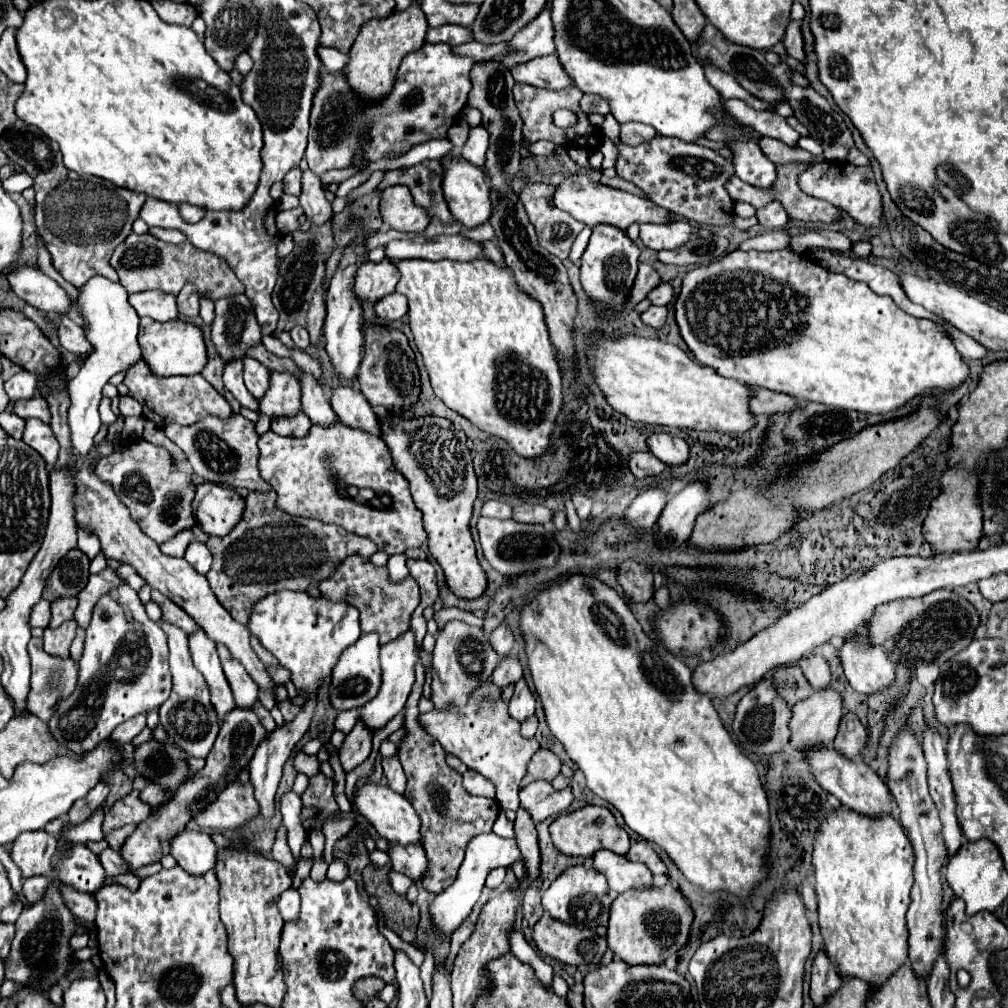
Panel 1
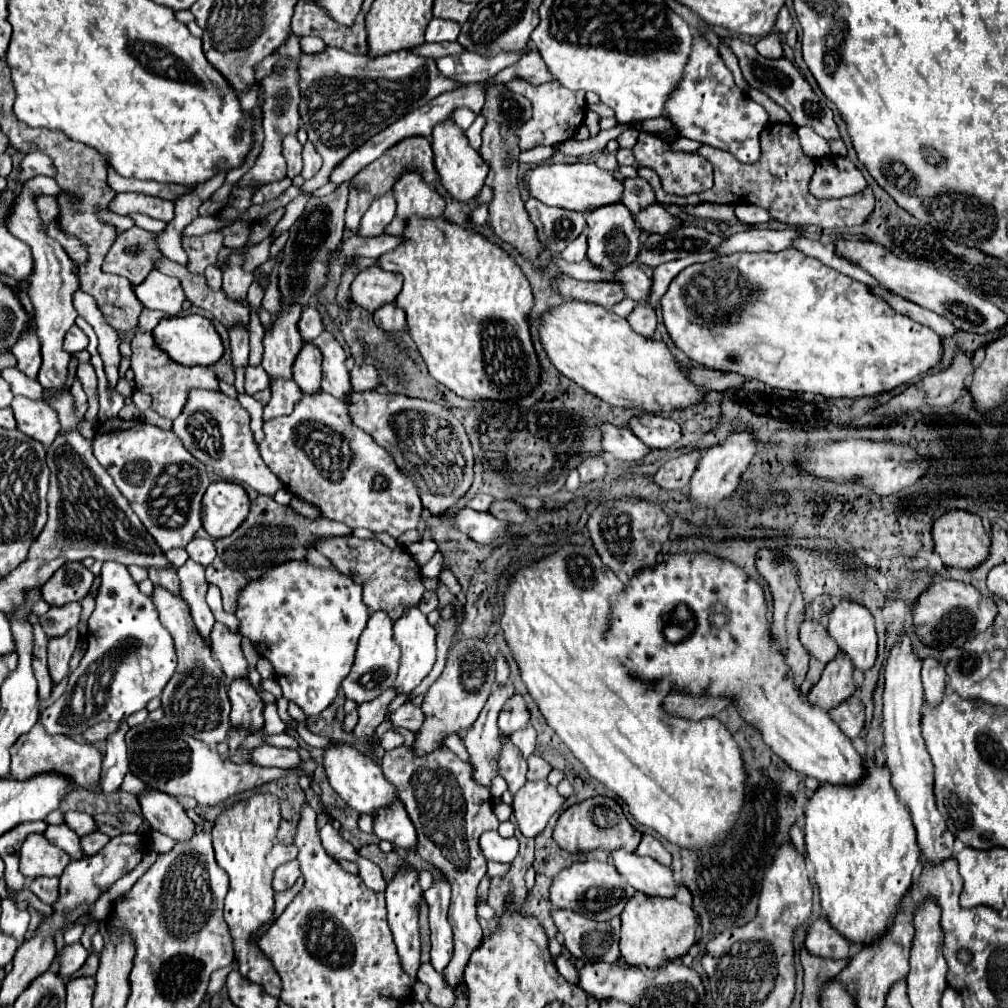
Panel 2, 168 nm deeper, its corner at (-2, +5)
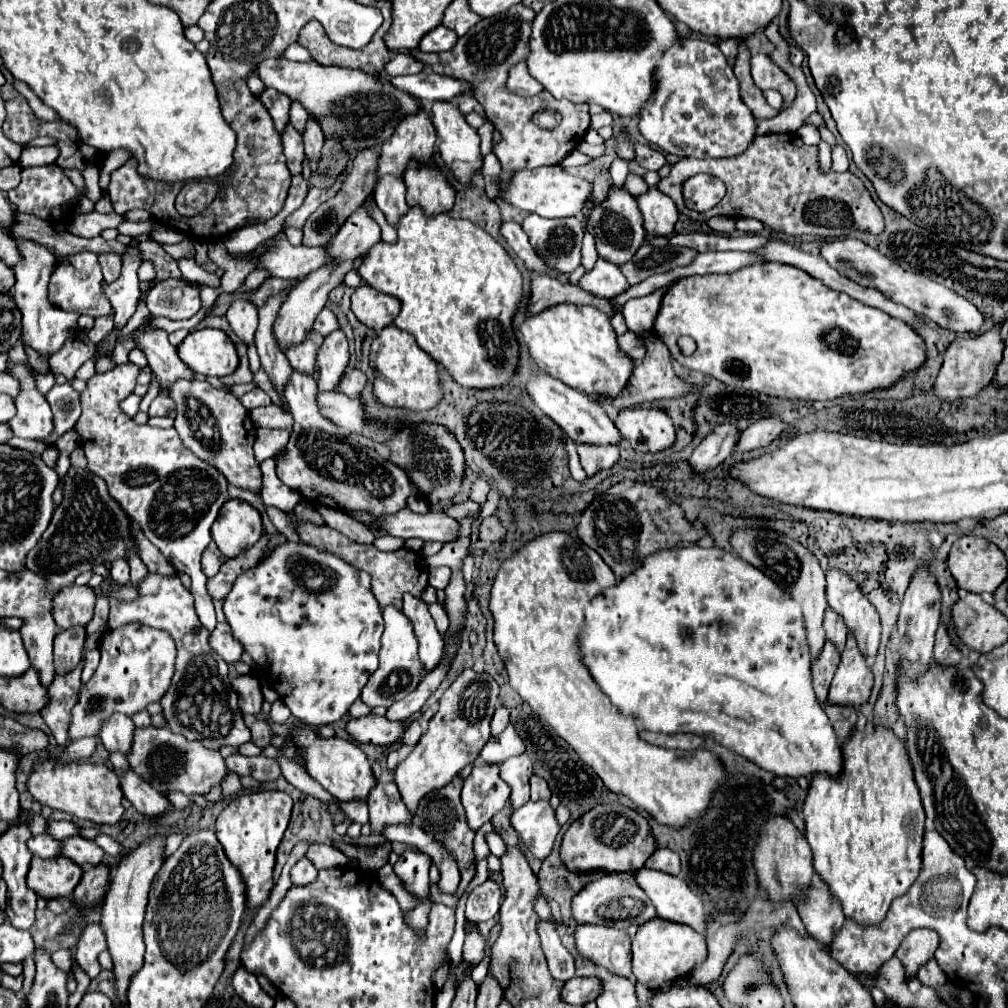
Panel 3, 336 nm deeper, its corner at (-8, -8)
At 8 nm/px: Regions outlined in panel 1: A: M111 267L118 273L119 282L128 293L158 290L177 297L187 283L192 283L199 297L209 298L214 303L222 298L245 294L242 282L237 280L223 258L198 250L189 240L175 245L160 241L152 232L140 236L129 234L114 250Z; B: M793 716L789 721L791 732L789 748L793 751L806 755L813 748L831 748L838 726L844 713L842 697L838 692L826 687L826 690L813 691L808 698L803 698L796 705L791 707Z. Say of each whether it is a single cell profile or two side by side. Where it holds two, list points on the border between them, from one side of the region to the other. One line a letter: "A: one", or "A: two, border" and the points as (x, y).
A: one
B: one

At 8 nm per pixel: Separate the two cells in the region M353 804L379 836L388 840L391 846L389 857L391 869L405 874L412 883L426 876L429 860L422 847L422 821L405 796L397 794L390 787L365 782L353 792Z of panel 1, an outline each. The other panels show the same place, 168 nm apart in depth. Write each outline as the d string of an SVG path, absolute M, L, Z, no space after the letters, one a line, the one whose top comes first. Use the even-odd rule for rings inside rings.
M365 782L353 792L353 804L379 836L401 846L417 845L422 847L422 821L405 796L397 794L390 787Z
M390 843L390 846L391 869L405 874L412 883L421 881L426 876L429 860L423 847L417 845L401 846L395 843Z

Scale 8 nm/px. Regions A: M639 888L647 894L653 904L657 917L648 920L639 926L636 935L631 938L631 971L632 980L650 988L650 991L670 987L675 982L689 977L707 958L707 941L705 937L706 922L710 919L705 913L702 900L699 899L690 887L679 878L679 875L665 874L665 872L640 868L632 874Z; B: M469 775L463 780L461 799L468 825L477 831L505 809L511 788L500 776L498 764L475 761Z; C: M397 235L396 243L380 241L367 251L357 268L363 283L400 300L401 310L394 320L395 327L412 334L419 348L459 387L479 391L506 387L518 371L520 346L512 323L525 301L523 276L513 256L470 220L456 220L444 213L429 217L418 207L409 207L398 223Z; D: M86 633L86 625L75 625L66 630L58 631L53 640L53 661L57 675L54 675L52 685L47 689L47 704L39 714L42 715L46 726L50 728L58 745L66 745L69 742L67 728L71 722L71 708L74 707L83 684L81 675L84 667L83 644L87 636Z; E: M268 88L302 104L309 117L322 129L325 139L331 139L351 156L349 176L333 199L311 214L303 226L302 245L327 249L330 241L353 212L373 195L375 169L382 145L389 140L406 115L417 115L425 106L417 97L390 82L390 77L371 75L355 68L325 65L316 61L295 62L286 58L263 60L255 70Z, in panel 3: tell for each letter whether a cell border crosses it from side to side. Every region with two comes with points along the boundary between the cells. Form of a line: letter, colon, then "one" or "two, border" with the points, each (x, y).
A: two, border (657, 917), (685, 923), (699, 933), (704, 933)
B: one
C: one
D: two, border (82, 658), (68, 672), (57, 675)
E: two, border (378, 155), (374, 150), (367, 148), (359, 151), (351, 160)

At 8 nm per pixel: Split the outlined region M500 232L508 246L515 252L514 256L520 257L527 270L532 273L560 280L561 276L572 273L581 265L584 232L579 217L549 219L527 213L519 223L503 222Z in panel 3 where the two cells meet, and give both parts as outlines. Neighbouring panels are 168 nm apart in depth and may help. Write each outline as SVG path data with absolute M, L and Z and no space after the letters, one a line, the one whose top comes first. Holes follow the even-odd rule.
M527 213L524 214L523 221L520 223L524 233L528 236L530 245L550 268L555 268L563 274L569 274L581 265L584 232L579 217L549 219L538 216L538 214Z
M503 222L500 230L502 237L506 240L506 243L515 252L515 257L520 257L524 262L525 267L532 273L538 275L545 275L556 280L560 280L563 273L560 273L555 268L550 268L546 265L536 250L530 245L528 236L524 233L521 223L516 222Z

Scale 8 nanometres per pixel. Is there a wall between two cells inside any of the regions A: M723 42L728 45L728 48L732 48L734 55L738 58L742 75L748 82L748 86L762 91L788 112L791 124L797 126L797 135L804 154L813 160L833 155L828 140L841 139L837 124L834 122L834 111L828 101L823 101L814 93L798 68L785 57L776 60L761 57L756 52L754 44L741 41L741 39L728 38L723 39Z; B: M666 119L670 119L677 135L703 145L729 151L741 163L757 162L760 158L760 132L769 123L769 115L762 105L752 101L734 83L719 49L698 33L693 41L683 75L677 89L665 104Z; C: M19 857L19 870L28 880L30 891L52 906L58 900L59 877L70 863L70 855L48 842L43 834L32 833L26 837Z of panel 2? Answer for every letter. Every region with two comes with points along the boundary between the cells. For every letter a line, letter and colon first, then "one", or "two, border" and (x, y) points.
A: two, border (797, 127), (802, 125), (810, 126), (827, 140)
B: one
C: two, border (58, 877), (38, 876), (28, 881)

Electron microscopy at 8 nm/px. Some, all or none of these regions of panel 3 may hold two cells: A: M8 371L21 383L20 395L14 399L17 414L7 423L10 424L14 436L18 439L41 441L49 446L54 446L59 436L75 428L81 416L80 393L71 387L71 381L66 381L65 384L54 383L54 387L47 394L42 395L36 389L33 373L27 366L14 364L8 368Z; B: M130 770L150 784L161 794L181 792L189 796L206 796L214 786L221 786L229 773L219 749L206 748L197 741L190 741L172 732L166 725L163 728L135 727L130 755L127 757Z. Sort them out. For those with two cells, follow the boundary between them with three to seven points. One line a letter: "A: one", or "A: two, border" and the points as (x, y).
A: two, border (44, 395), (43, 397), (49, 405), (54, 420), (53, 432), (44, 441)
B: one

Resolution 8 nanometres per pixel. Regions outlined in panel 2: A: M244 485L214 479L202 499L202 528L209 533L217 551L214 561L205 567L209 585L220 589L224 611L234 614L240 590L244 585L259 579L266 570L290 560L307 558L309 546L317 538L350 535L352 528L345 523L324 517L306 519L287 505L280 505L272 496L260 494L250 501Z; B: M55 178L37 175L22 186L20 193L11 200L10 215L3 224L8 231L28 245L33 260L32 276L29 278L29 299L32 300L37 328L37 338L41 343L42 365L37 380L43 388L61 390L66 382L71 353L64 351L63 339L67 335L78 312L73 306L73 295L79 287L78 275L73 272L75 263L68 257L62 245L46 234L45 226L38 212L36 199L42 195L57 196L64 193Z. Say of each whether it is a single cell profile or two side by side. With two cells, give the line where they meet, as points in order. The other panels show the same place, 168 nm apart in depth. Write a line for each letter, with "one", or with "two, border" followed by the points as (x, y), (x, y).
A: two, border (251, 501), (245, 519), (229, 535), (213, 540)
B: one

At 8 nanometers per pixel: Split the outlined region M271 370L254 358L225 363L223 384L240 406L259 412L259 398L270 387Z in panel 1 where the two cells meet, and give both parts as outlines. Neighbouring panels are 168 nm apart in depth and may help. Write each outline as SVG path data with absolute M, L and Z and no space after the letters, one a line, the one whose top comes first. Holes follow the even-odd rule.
M254 358L243 359L244 385L255 398L262 398L270 387L271 370Z
M233 360L225 363L223 384L226 387L226 391L231 392L231 395L239 402L240 406L259 412L259 398L251 395L248 388L244 385L243 360Z

